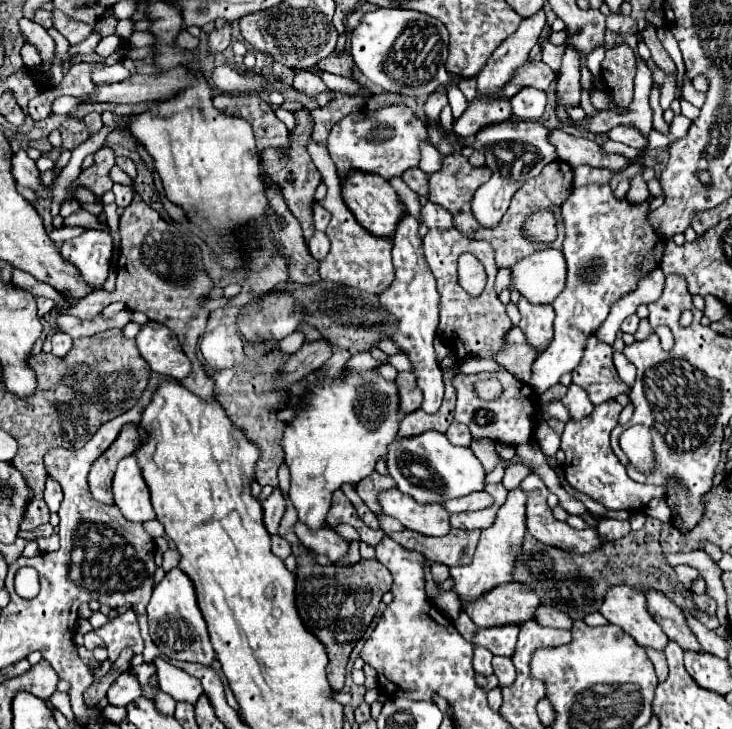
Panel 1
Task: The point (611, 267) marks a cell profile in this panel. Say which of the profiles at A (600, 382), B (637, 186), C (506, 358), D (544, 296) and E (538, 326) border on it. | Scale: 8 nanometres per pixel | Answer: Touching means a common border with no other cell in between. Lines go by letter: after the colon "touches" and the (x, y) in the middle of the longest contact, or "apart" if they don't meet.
A: touches (583, 351)
B: touches (634, 204)
C: touches (530, 368)
D: touches (566, 276)
E: touches (552, 328)

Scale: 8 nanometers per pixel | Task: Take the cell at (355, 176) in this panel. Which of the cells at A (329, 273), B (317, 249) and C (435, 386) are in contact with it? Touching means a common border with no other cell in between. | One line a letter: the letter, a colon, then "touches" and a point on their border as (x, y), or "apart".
A: touches (355, 217)
B: apart
C: touches (396, 223)

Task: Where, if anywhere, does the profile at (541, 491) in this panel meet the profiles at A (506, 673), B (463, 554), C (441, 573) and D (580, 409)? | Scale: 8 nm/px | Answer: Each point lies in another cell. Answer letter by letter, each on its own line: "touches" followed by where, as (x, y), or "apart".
A: apart
B: apart
C: apart
D: apart

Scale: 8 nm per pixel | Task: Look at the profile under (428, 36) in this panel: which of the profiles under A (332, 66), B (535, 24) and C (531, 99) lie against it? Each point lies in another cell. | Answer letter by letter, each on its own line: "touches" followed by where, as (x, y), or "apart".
A: touches (352, 58)
B: touches (463, 111)
C: apart

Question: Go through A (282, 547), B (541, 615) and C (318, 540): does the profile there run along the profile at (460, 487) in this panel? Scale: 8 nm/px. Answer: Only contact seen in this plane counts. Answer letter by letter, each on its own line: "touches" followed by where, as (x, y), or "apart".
A: apart
B: apart
C: apart

